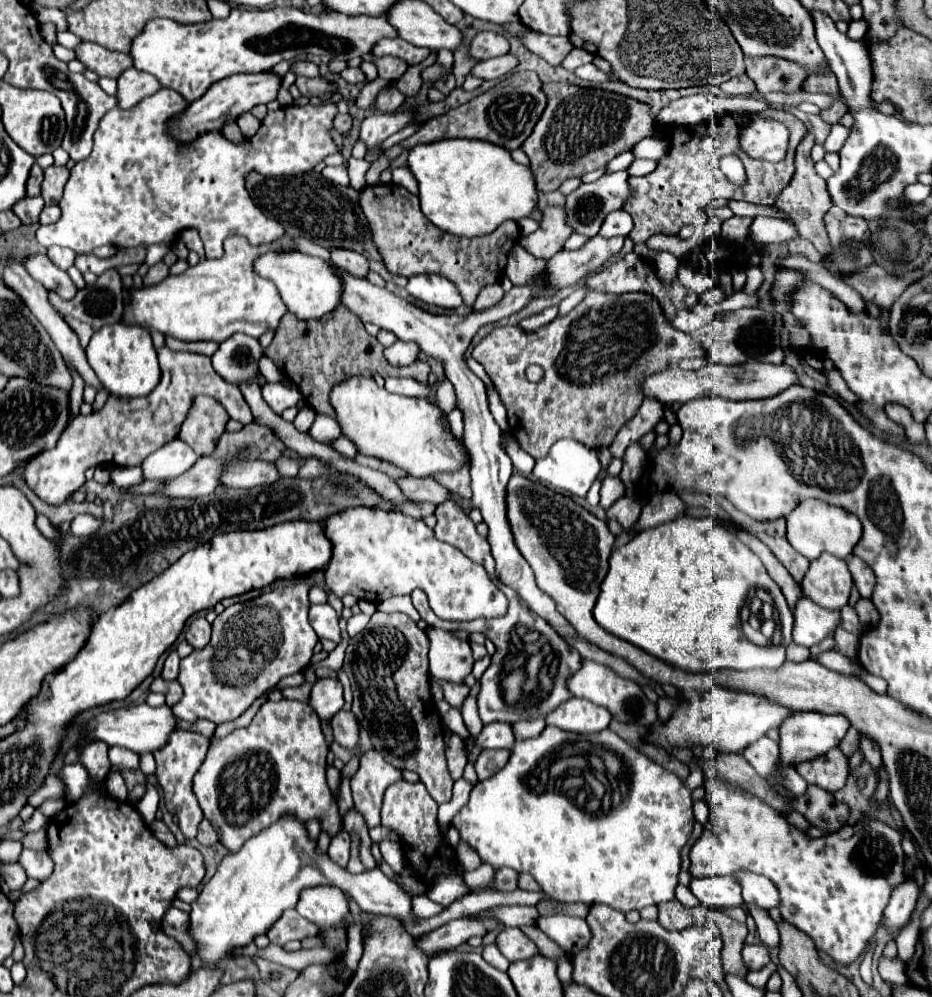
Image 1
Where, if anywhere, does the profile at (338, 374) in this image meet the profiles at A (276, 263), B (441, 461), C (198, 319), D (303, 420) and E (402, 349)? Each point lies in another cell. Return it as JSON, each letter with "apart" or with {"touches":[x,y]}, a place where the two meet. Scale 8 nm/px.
{"A":{"touches":[313,319]},"B":{"touches":[340,382]},"C":{"touches":[280,321]},"D":{"touches":[310,407]},"E":{"touches":[394,365]}}

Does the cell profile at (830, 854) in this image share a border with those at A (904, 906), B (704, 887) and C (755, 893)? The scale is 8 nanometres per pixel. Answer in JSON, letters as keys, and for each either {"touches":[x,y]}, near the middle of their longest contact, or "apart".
{"A":{"touches":[890,896]},"B":{"touches":[713,875]},"C":{"touches":[763,876]}}

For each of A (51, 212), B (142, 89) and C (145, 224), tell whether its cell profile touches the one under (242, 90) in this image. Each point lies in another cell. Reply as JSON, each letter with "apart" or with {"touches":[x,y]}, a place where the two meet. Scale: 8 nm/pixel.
{"A":"apart","B":"apart","C":{"touches":[191,140]}}

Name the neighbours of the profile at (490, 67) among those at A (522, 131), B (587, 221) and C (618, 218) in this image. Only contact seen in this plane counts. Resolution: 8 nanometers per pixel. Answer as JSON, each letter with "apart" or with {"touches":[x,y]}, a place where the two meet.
{"A":{"touches":[508,73]},"B":"apart","C":"apart"}

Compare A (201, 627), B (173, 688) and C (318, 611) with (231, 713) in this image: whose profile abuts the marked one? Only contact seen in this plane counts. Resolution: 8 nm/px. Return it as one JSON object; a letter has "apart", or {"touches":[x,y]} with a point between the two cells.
{"A":{"touches":[209,640]},"B":{"touches":[182,691]},"C":{"touches":[311,624]}}

